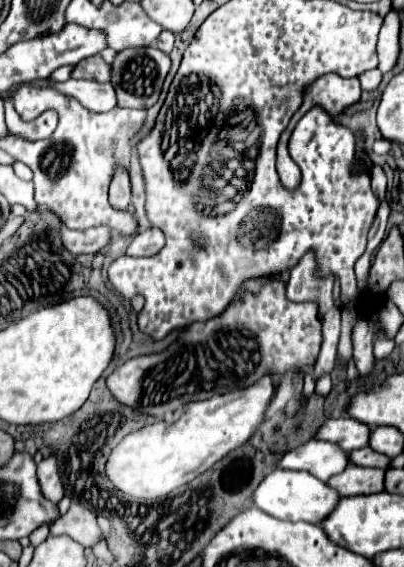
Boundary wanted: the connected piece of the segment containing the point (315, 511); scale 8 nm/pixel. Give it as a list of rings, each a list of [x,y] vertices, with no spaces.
[[[283,468],[273,470],[265,480],[257,486],[253,494],[253,502],[257,508],[267,512],[273,518],[289,520],[289,522],[309,522],[309,524],[321,524],[325,516],[337,506],[337,492],[329,488],[329,484],[317,480],[315,476],[309,476],[309,472],[285,472]]]

